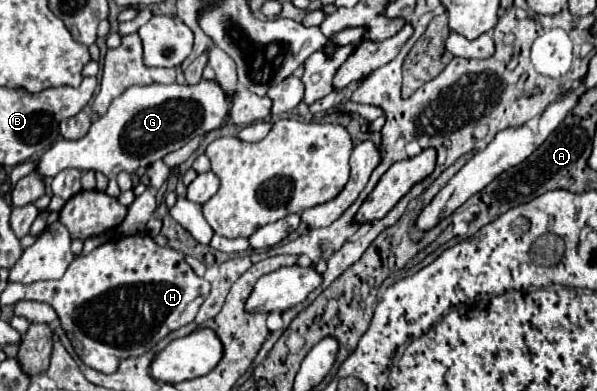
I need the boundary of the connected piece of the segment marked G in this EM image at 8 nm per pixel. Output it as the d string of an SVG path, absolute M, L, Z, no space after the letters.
M203 79L197 85L135 85L117 97L105 115L91 123L85 137L77 141L61 139L51 145L37 161L37 175L55 177L63 169L101 171L115 177L121 171L133 173L137 167L149 167L167 153L181 149L189 139L219 129L229 113L229 103L217 81Z

